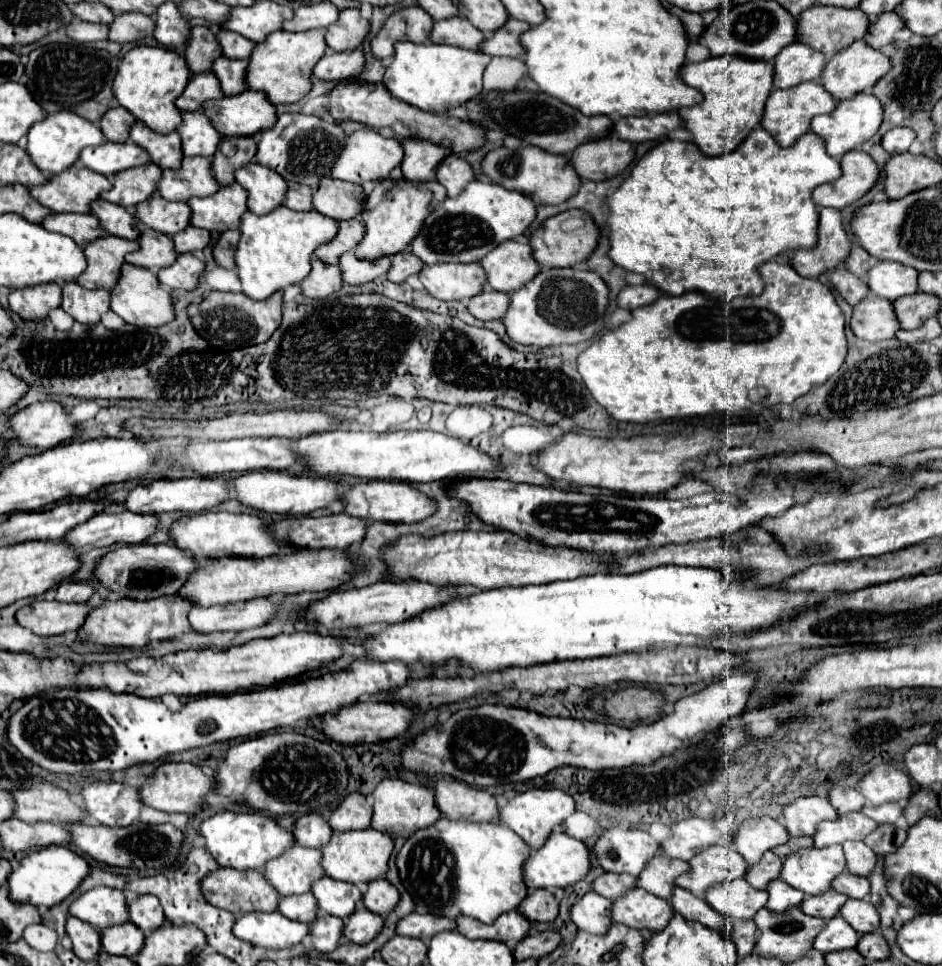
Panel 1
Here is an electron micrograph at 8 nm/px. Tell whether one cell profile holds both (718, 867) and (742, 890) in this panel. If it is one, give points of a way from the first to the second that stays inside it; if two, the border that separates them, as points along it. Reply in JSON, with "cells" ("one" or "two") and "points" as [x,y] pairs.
{"cells":"two","points":[[703,896],[709,890],[712,890],[715,886],[720,886],[721,884],[727,882],[737,881],[738,879],[745,878]]}

